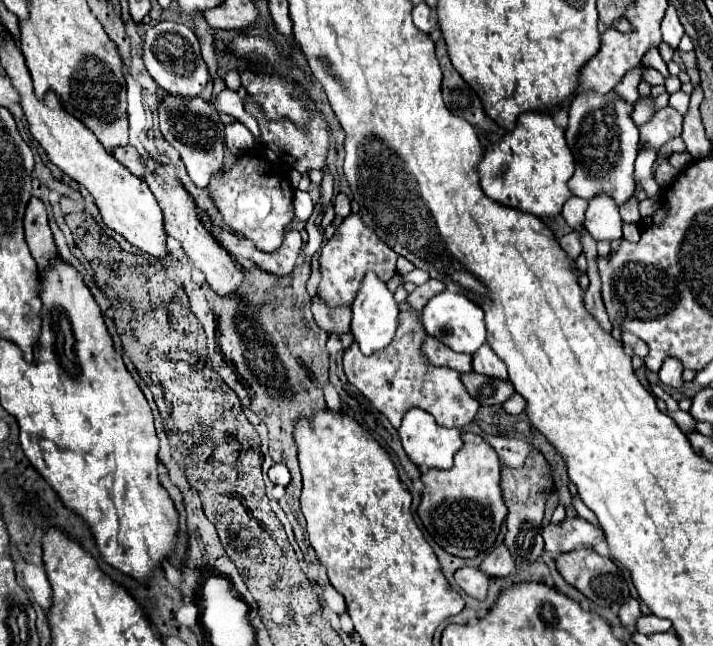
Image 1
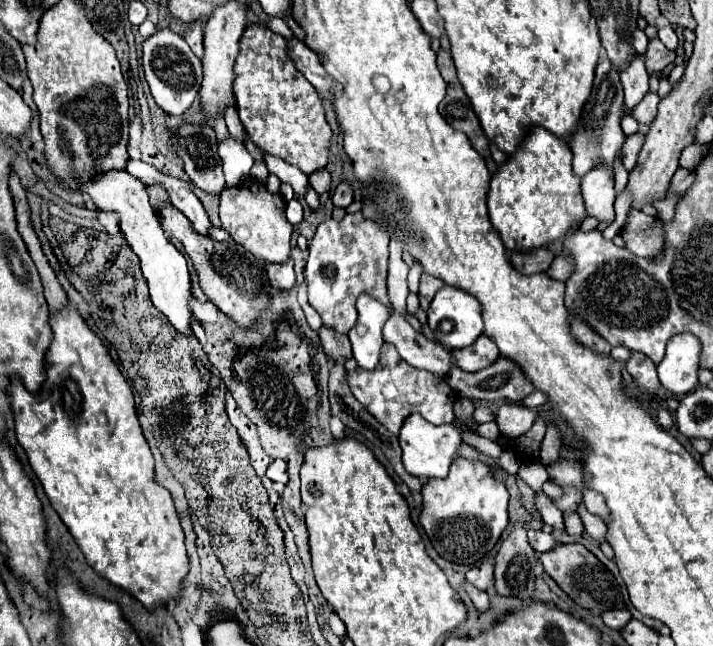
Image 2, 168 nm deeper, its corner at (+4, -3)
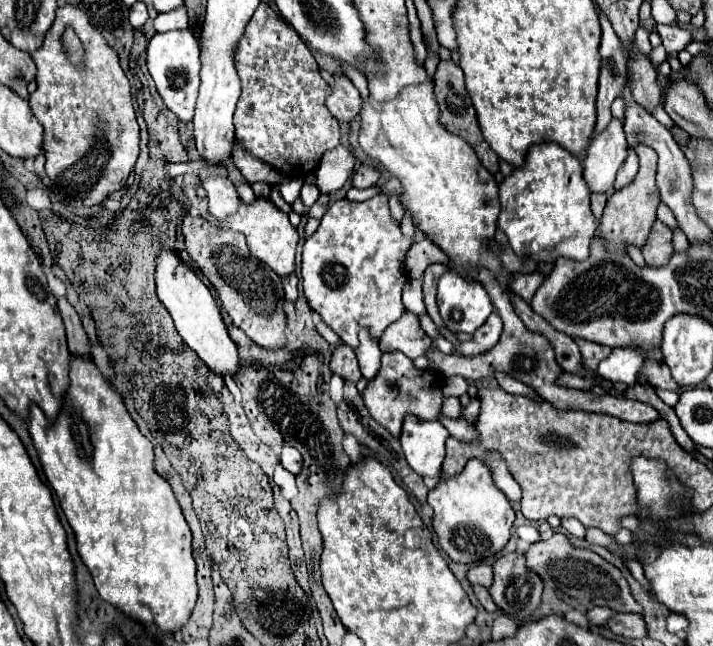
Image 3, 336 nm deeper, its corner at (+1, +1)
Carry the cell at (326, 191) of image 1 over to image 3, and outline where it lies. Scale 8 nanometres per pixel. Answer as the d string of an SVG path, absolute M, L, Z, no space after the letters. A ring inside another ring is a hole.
M260 3L240 39L234 61L242 79L242 95L234 113L236 139L282 175L300 179L312 175L322 155L340 145L340 127L324 103L328 83L320 77L310 49L288 23Z

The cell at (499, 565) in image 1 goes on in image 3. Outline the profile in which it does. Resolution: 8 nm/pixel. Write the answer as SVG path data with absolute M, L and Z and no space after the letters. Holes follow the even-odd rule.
M480 563L480 565L474 565L470 571L468 571L468 581L474 585L482 585L482 587L490 587L492 585L492 567L488 563Z

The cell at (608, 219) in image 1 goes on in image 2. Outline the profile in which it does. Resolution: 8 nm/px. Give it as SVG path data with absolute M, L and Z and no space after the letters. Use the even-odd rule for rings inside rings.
M597 165L589 173L585 173L581 181L581 195L585 201L587 215L597 217L599 221L615 219L615 191L613 191L613 175L605 165Z

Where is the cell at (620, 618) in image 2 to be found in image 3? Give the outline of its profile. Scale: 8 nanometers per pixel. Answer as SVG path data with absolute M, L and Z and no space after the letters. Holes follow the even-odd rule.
M594 607L594 609L590 609L590 611L588 611L588 619L590 619L590 623L592 623L592 625L606 625L606 623L608 623L608 619L610 619L614 613L616 613L616 611L612 611L612 609Z

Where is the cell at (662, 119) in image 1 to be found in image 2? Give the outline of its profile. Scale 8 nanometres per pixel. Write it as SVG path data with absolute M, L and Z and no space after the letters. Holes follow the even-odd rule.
M635 133L635 135L629 135L623 143L623 165L627 171L631 171L635 167L635 161L637 161L637 153L641 151L641 145L643 145L645 137L641 133Z

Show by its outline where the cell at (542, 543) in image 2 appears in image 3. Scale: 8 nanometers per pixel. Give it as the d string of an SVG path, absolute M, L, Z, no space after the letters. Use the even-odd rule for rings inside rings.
M518 527L516 529L516 535L518 535L519 543L522 547L527 548L532 545L532 543L536 543L536 541L540 541L540 533L538 533L538 529L536 527Z

